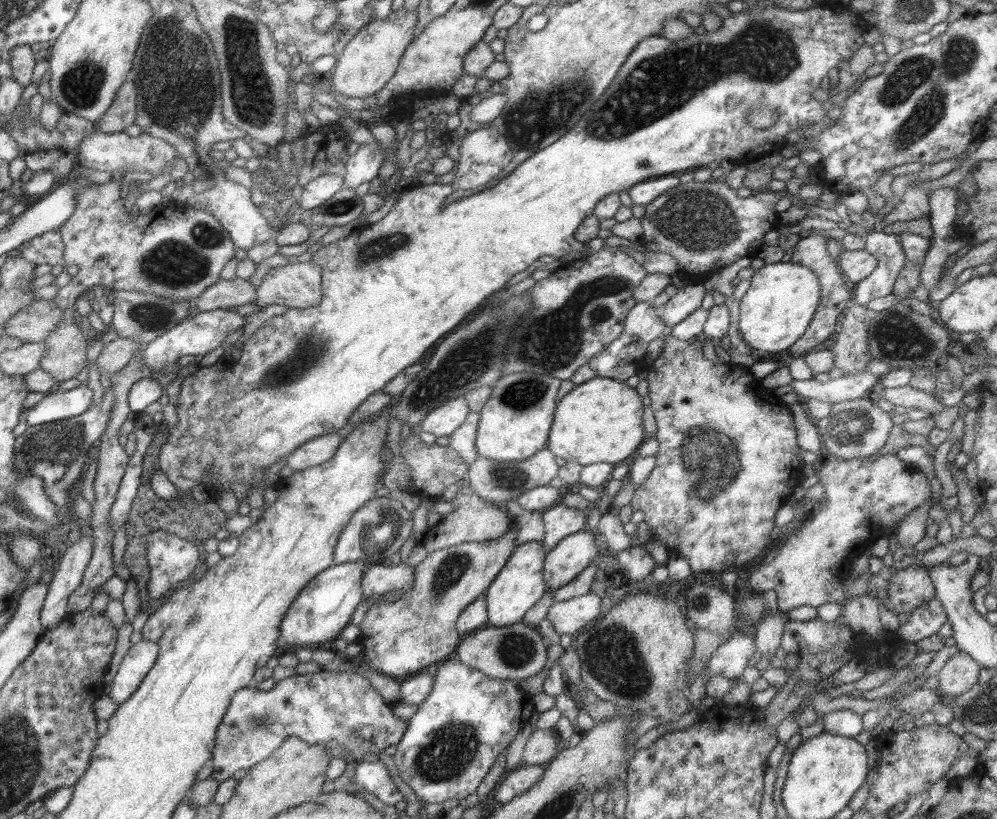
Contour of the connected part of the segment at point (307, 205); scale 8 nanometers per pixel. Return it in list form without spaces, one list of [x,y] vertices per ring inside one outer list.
[[[342,173],[337,175],[325,174],[311,180],[303,186],[303,190],[299,194],[299,210],[316,208],[343,187]]]

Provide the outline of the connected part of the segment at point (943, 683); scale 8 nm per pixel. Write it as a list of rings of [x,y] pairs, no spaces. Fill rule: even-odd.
[[[960,651],[951,656],[938,670],[932,684],[940,696],[953,695],[957,697],[977,683],[979,670],[977,662]]]

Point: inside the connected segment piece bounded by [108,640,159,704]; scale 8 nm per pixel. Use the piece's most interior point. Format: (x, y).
(138, 661)

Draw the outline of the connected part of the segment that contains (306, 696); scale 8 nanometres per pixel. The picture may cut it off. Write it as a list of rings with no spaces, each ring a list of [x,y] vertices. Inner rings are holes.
[[[321,671],[283,678],[271,690],[257,690],[253,685],[241,688],[231,696],[218,730],[215,731],[211,748],[211,774],[213,780],[227,780],[240,768],[251,768],[267,759],[288,737],[295,736],[307,744],[319,744],[325,748],[329,760],[341,759],[344,755],[353,761],[361,761],[365,754],[379,754],[389,746],[396,746],[407,728],[408,720],[393,715],[394,704],[378,694],[367,678],[353,672]]]

